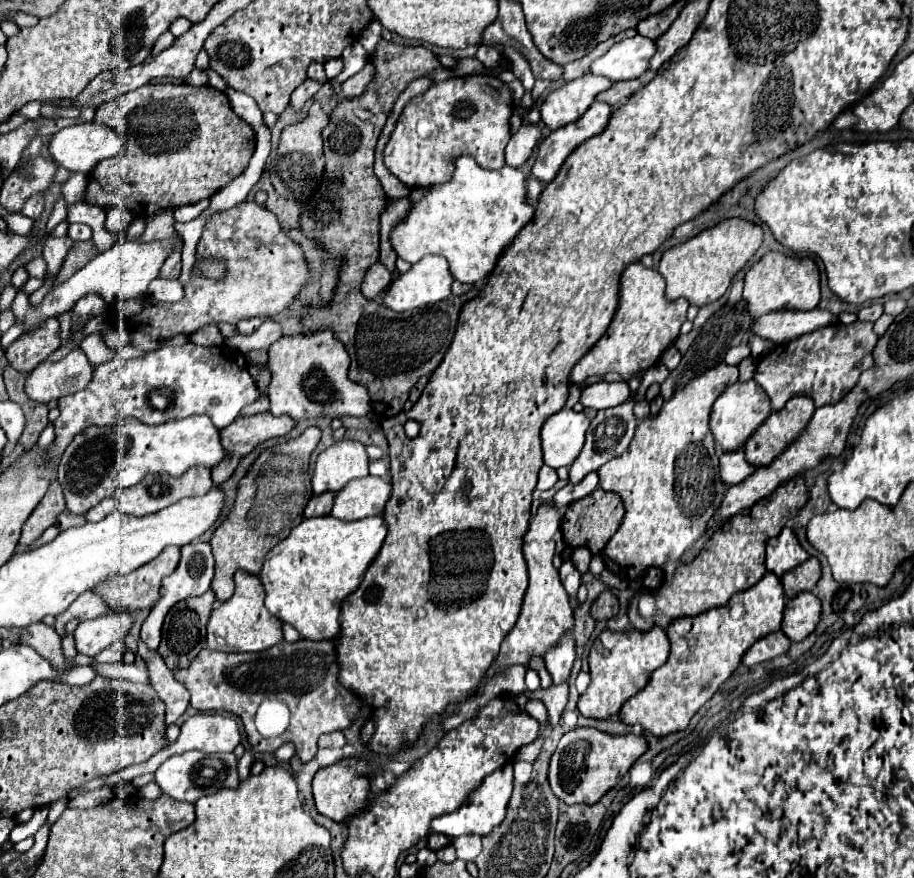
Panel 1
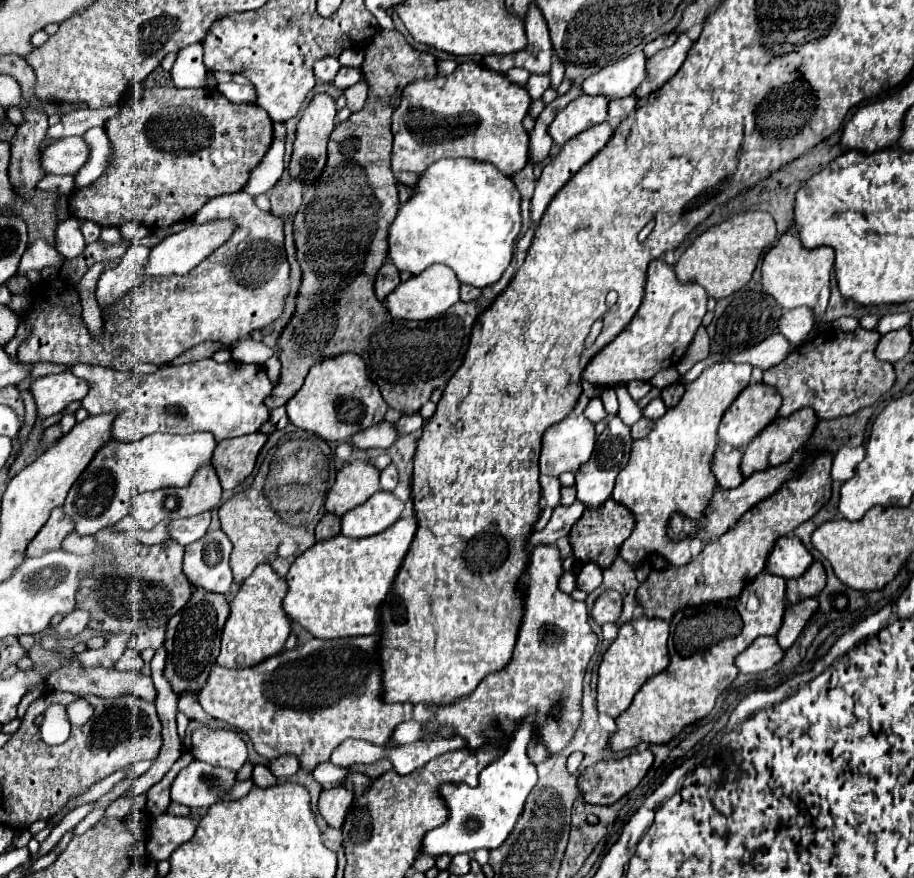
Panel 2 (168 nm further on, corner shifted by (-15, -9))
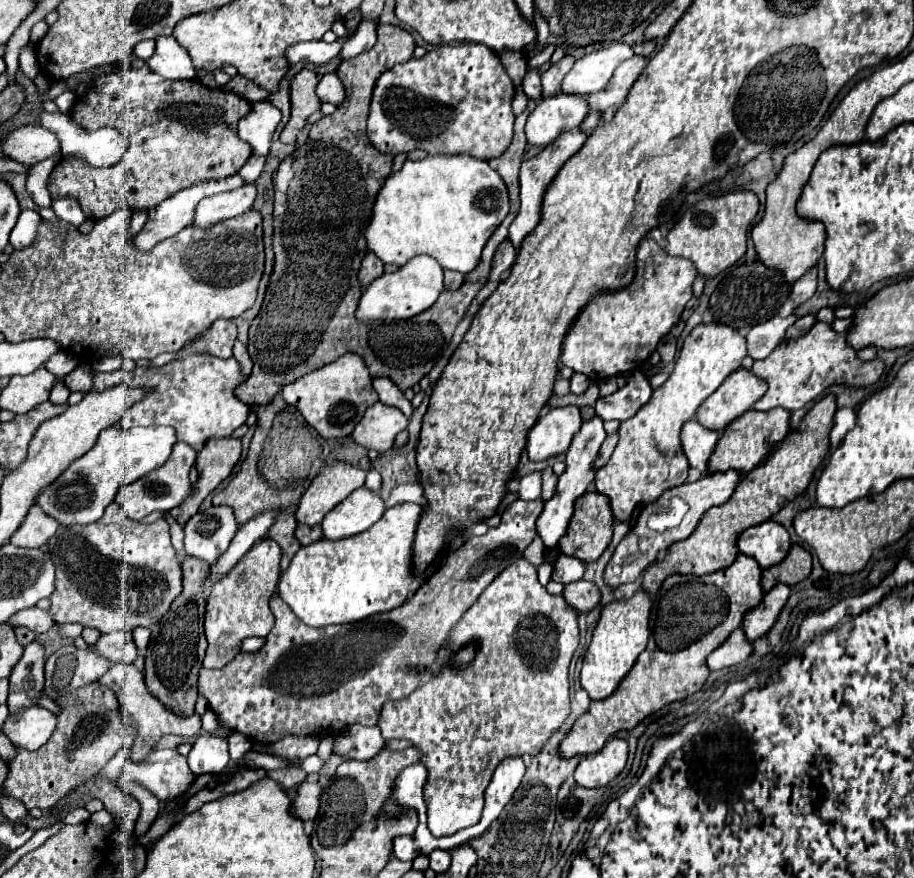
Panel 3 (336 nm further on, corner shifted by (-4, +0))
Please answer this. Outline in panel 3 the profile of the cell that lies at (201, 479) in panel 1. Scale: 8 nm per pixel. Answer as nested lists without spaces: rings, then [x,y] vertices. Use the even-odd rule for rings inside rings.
[[[177,441],[173,445],[171,457],[165,461],[165,465],[161,465],[159,469],[143,475],[141,479],[123,485],[115,497],[115,501],[121,505],[121,509],[127,513],[127,517],[131,519],[143,519],[153,511],[169,511],[177,505],[181,505],[181,501],[189,495],[191,491],[191,481],[189,481],[189,469],[191,465],[195,465],[195,449],[191,445],[185,445],[183,441]]]

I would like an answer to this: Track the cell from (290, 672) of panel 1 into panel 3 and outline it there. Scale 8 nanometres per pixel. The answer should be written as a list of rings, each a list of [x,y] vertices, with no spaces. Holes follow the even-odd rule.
[[[537,499],[537,501],[513,501],[501,515],[501,523],[497,527],[489,527],[489,531],[483,535],[483,537],[469,537],[465,539],[465,543],[457,549],[457,551],[451,551],[449,557],[441,563],[441,567],[437,569],[437,573],[433,577],[429,577],[429,581],[425,581],[425,585],[421,585],[421,589],[409,597],[409,601],[405,601],[405,605],[389,611],[389,613],[379,613],[379,615],[371,615],[369,619],[363,619],[363,621],[357,621],[357,623],[347,623],[347,625],[331,625],[331,627],[323,627],[323,629],[313,629],[309,625],[305,625],[303,621],[299,621],[295,617],[295,613],[291,611],[291,607],[275,593],[271,597],[271,611],[275,615],[275,627],[271,629],[271,633],[265,637],[265,645],[255,651],[255,653],[237,653],[237,657],[225,665],[223,669],[201,669],[199,671],[199,691],[207,697],[209,701],[209,707],[221,715],[221,719],[227,723],[227,727],[231,731],[239,731],[243,735],[247,735],[251,741],[255,743],[261,743],[261,745],[271,745],[271,743],[277,743],[281,741],[283,737],[287,735],[321,735],[321,733],[339,733],[341,729],[345,729],[347,725],[353,725],[353,723],[361,723],[361,725],[375,725],[377,723],[377,717],[381,713],[381,707],[385,701],[393,701],[393,699],[403,699],[407,695],[411,695],[417,685],[421,683],[423,675],[427,671],[431,671],[435,667],[435,659],[437,659],[437,651],[441,649],[441,645],[445,643],[445,637],[451,629],[451,625],[455,625],[461,615],[465,613],[465,609],[469,609],[477,597],[483,593],[483,589],[503,571],[507,569],[511,563],[515,563],[517,559],[521,559],[523,555],[523,549],[533,541],[533,537],[537,535],[535,531],[535,521],[537,521],[537,513],[541,513],[541,505],[543,501]]]

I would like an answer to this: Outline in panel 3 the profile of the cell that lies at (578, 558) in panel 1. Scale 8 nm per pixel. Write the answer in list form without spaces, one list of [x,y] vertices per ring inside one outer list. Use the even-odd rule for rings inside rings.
[[[561,555],[555,565],[553,565],[553,575],[551,579],[553,581],[559,581],[563,585],[567,583],[573,583],[573,581],[579,581],[583,577],[583,569],[585,569],[585,563],[583,561],[577,561],[577,557],[569,557],[569,555]]]

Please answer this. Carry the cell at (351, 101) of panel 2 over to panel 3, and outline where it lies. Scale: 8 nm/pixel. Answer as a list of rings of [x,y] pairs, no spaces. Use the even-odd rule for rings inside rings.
[[[325,73],[315,91],[317,91],[317,97],[323,103],[341,105],[341,101],[345,99],[345,87],[341,85],[341,81],[339,81],[339,77],[335,73]]]

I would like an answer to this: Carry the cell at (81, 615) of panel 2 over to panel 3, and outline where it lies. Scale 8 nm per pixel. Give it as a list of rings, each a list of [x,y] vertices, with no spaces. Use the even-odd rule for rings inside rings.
[[[29,607],[29,609],[23,609],[21,613],[15,613],[9,621],[7,621],[9,627],[27,627],[31,629],[35,635],[41,635],[41,633],[47,633],[55,623],[53,619],[49,617],[47,611],[41,611],[37,607]]]

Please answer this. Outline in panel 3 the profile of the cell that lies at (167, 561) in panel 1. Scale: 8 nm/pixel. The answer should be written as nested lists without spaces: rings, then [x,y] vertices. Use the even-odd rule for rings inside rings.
[[[113,501],[107,509],[105,509],[105,515],[95,521],[95,523],[89,523],[89,525],[59,525],[57,533],[49,539],[49,557],[53,559],[53,565],[55,565],[55,591],[53,595],[49,597],[51,601],[51,607],[49,607],[49,613],[53,617],[55,623],[79,623],[83,627],[95,627],[99,629],[101,633],[113,633],[113,631],[131,631],[133,627],[137,625],[143,625],[143,627],[149,627],[151,623],[157,623],[169,609],[169,605],[173,603],[173,599],[181,593],[183,585],[181,585],[181,563],[177,561],[175,557],[175,549],[171,545],[171,537],[169,537],[169,523],[159,517],[155,519],[153,523],[141,523],[141,521],[133,521],[129,517],[125,517],[125,511]]]

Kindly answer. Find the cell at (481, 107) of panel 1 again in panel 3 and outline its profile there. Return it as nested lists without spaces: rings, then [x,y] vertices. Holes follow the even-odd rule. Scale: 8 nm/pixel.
[[[457,43],[437,47],[421,59],[409,59],[385,71],[373,89],[371,113],[367,121],[367,137],[381,153],[403,153],[413,149],[425,149],[429,155],[473,155],[477,159],[499,157],[511,143],[515,115],[511,111],[511,99],[515,87],[505,73],[497,53],[487,45]]]

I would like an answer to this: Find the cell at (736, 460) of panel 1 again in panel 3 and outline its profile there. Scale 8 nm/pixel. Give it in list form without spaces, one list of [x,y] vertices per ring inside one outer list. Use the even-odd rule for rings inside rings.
[[[695,419],[687,421],[681,427],[681,447],[689,465],[699,469],[701,473],[707,473],[707,461],[709,461],[709,455],[713,453],[717,439],[719,439],[717,431],[705,429]]]

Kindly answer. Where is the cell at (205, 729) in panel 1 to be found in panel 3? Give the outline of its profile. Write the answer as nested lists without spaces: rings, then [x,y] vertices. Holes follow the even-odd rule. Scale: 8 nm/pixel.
[[[201,733],[193,749],[187,757],[189,769],[195,775],[203,773],[221,773],[229,765],[229,749],[227,749],[227,739],[221,735],[211,735],[211,733]]]

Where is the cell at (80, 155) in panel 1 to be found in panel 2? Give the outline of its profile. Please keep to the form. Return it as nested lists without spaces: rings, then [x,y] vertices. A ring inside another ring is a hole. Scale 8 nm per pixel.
[[[80,136],[56,140],[44,152],[44,168],[52,174],[76,174],[88,160],[90,146]]]

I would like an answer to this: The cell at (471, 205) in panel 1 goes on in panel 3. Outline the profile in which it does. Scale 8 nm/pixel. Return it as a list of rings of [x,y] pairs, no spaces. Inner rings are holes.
[[[427,155],[423,161],[407,161],[401,171],[385,177],[383,187],[377,193],[373,215],[365,231],[369,249],[383,261],[405,265],[411,257],[427,253],[435,257],[443,269],[453,269],[467,275],[477,267],[481,251],[493,231],[509,213],[507,187],[497,171],[489,167],[487,161],[475,159],[471,155]]]

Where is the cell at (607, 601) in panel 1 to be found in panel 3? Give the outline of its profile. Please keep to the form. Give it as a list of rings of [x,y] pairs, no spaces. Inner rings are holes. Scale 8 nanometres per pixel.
[[[577,581],[577,583],[565,585],[563,597],[565,597],[565,601],[567,601],[575,611],[587,613],[587,611],[591,611],[591,609],[599,603],[599,589],[597,589],[597,585],[593,585],[593,583]]]

